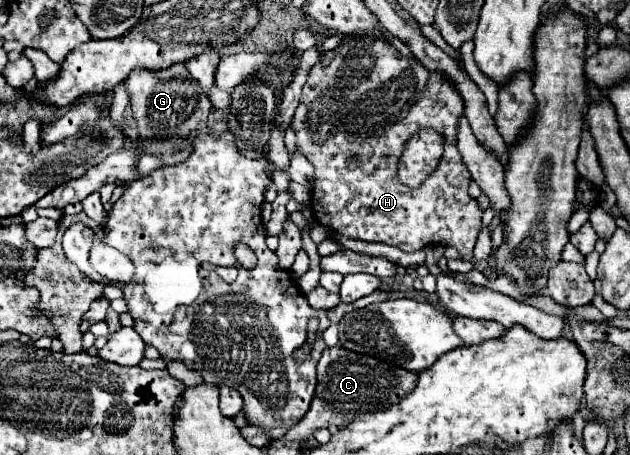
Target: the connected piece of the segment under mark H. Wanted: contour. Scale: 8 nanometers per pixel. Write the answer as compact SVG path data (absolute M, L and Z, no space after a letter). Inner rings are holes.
M366 36L344 38L334 50L320 54L320 60L310 68L302 92L312 94L310 100L300 100L290 128L296 134L300 154L314 166L312 214L316 224L332 234L342 234L354 240L380 242L396 246L404 252L416 252L426 246L454 246L462 260L472 260L472 248L482 228L482 208L468 194L470 172L456 150L456 128L464 114L464 104L454 86L440 74L428 72L420 62L406 60L394 46ZM434 128L444 136L444 154L438 168L418 186L406 188L398 180L400 154L408 140L424 130Z

